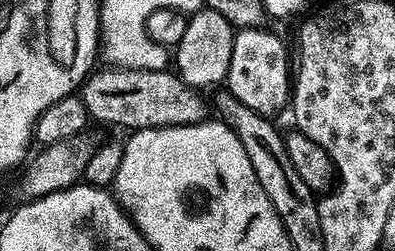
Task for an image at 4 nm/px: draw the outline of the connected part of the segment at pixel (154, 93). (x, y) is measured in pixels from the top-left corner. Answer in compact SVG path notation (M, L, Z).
M122 66L99 67L87 75L80 88L80 95L86 103L87 113L106 124L119 124L122 128L137 130L140 128L170 128L174 124L197 126L207 119L203 93L197 88L185 84L181 76L170 72L153 72L150 68L118 68Z

